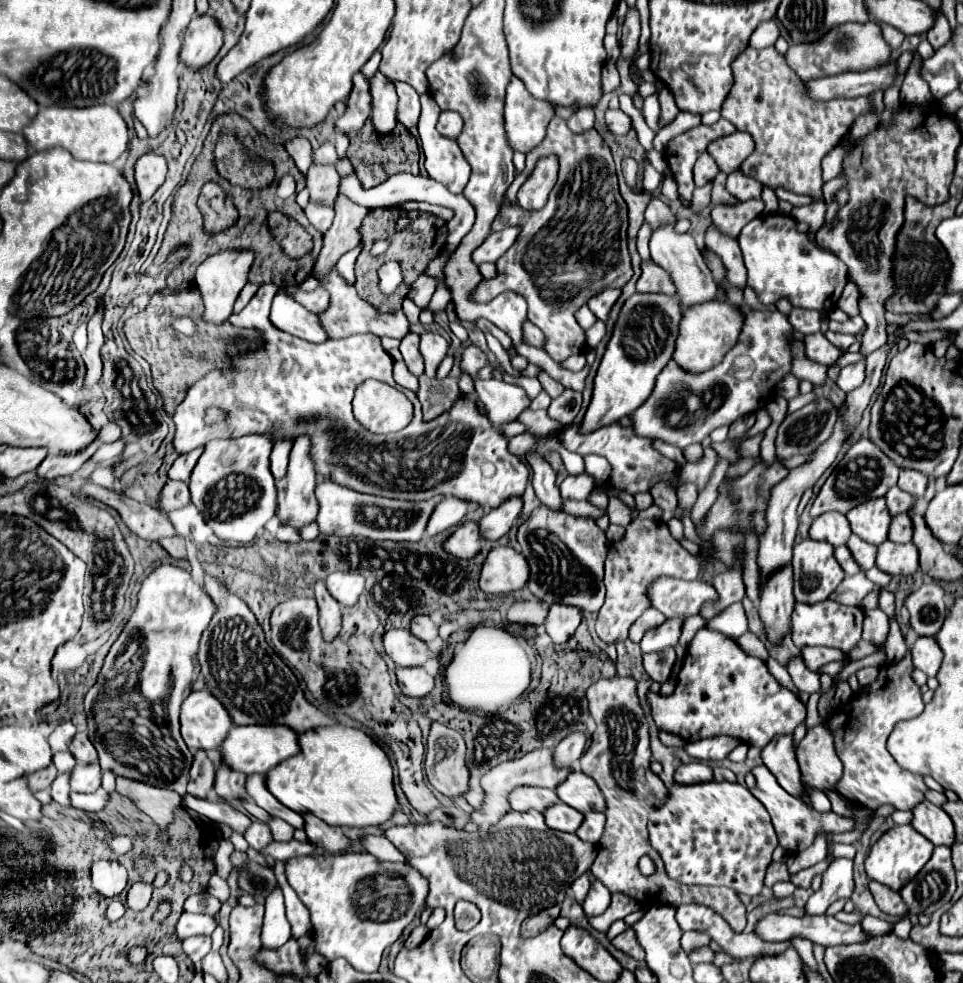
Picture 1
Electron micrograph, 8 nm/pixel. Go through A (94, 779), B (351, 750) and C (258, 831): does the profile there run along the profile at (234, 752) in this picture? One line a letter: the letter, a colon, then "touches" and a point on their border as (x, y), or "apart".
A: apart
B: touches (288, 757)
C: apart

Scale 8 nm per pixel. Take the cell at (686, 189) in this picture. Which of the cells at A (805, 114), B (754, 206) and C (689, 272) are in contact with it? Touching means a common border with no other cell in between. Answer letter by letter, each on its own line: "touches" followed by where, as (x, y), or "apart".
A: touches (730, 122)
B: apart
C: apart

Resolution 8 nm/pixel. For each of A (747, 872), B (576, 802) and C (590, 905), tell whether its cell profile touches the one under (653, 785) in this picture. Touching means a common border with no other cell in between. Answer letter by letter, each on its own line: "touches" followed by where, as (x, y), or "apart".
A: touches (658, 851)
B: touches (597, 787)
C: touches (603, 884)

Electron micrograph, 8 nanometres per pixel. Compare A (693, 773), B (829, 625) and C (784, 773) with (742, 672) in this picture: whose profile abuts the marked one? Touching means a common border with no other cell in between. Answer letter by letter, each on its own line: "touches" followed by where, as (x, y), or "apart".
A: apart
B: apart
C: touches (776, 738)

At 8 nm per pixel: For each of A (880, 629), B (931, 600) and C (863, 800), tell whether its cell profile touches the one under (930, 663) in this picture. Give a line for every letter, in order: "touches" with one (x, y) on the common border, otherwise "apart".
A: apart
B: touches (927, 635)
C: touches (911, 658)

